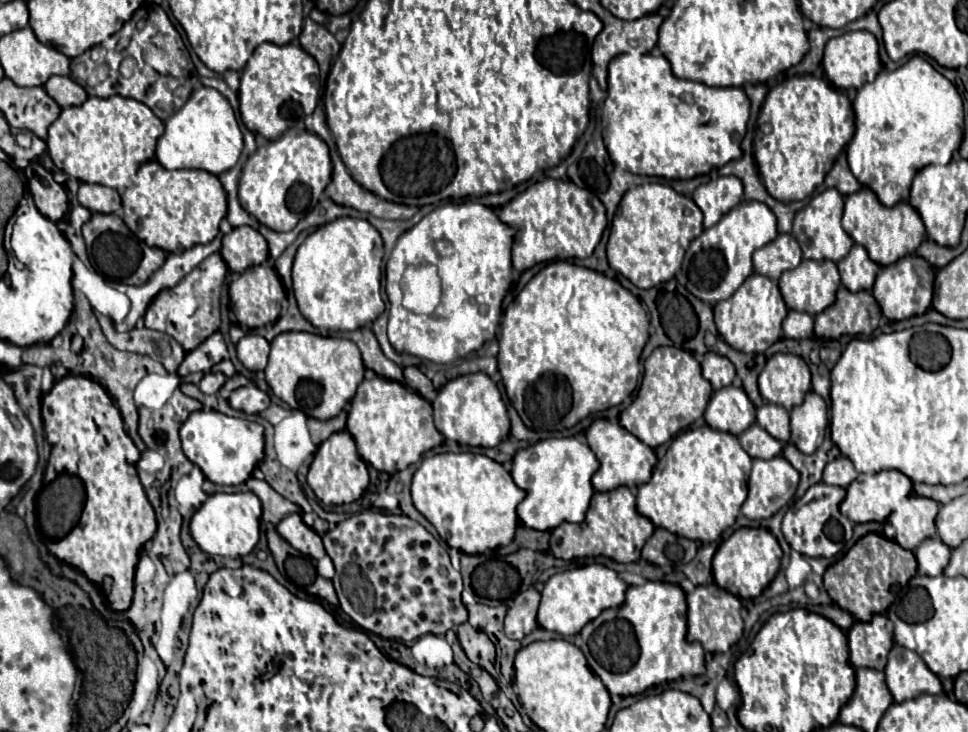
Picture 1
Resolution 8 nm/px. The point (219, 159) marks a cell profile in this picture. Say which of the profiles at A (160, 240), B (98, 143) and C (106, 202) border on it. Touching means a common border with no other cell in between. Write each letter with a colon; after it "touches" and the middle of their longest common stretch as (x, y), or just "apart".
A: touches (184, 168)
B: touches (158, 139)
C: apart

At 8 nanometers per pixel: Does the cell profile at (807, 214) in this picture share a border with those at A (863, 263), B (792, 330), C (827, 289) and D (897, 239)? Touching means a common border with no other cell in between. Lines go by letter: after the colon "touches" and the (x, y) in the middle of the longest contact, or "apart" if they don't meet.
A: touches (846, 254)
B: apart
C: touches (821, 259)
D: touches (841, 222)

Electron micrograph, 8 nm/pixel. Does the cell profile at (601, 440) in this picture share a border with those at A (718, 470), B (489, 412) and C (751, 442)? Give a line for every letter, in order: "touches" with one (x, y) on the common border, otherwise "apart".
A: touches (649, 479)
B: apart
C: apart

